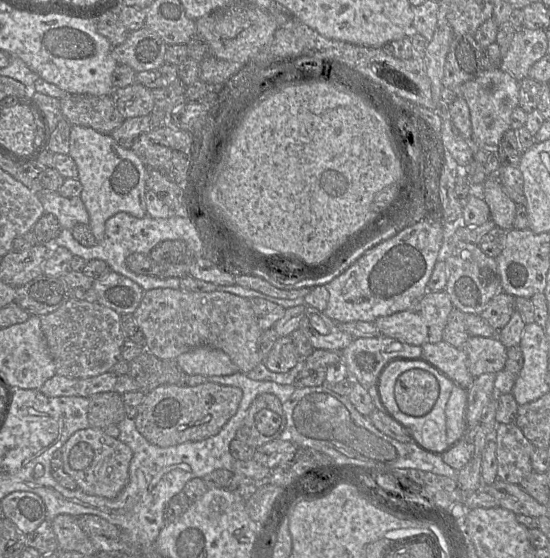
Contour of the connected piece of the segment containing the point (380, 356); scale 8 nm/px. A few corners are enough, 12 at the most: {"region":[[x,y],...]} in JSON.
{"region":[[377,336],[356,338],[341,351],[350,377],[377,384],[393,360],[422,346]]}

